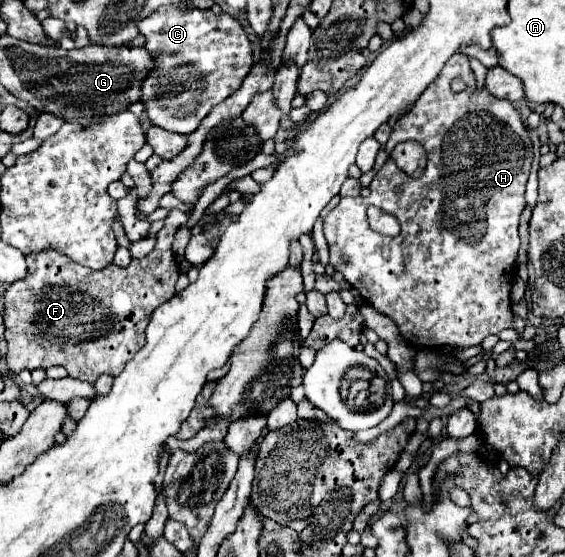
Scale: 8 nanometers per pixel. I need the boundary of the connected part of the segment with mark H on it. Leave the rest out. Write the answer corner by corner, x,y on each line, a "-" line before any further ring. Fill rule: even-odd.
455,53
441,71
441,77
421,93
409,113
397,119
385,145
387,153
401,141
417,141
427,151
427,167
419,179
401,171
389,157
371,181
369,197
343,197
339,205
323,219
331,265
357,289
361,299
379,313
391,317
401,335
413,347
471,347
487,335
499,333
511,325
511,283
515,279
515,261
519,251
519,217
525,209
525,185
533,161
533,143
519,111
511,101
499,99
487,89
477,87
469,57
-
453,79
463,79
467,87
461,93
451,89
-
367,205
375,205
395,215
401,233
387,237
375,233
365,217

